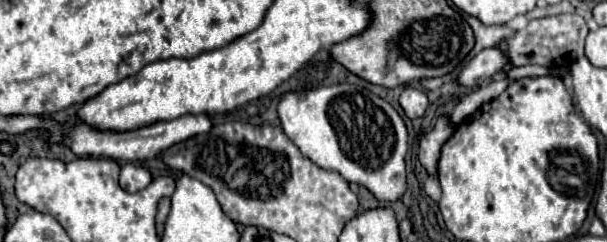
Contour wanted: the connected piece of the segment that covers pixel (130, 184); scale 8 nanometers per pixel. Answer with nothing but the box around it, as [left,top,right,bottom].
[119,164,151,192]

